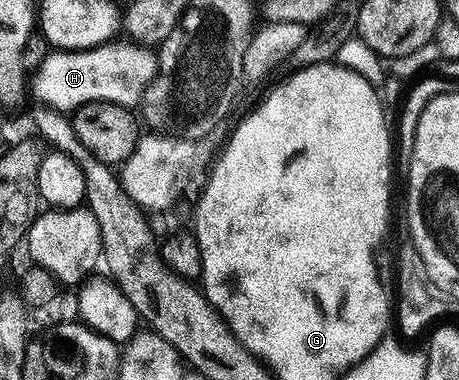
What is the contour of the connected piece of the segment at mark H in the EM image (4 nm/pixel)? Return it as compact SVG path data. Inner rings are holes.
M113 39L107 41L105 45L96 45L92 49L49 51L42 59L41 65L31 74L31 96L36 96L41 101L39 103L41 106L61 111L75 111L79 105L85 105L91 101L113 101L129 107L139 106L140 100L144 98L146 87L156 74L158 57L147 44L137 43L132 39L120 40Z

